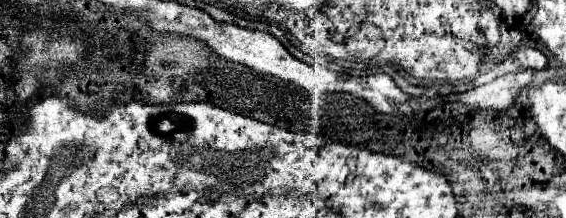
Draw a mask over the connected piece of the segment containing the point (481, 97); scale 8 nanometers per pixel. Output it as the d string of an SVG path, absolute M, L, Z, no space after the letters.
M533 69L519 71L515 75L503 75L483 87L463 93L463 103L479 109L495 109L495 111L507 109L513 105L517 93L523 87L531 85L531 77L533 77Z

